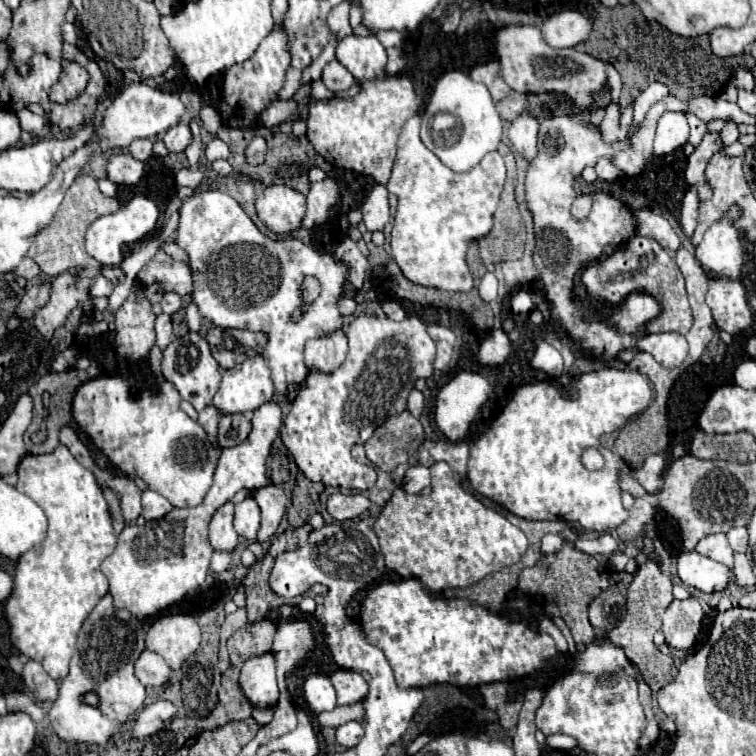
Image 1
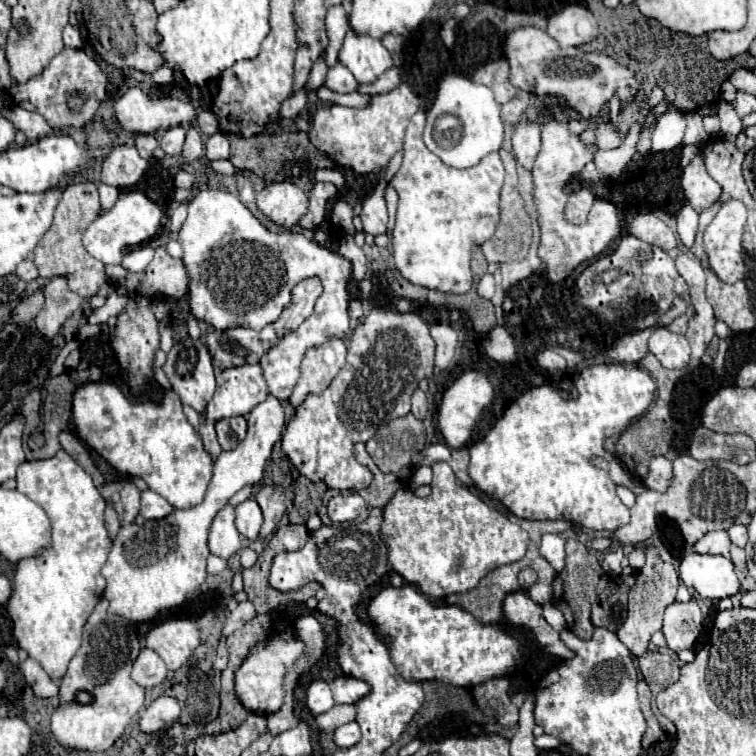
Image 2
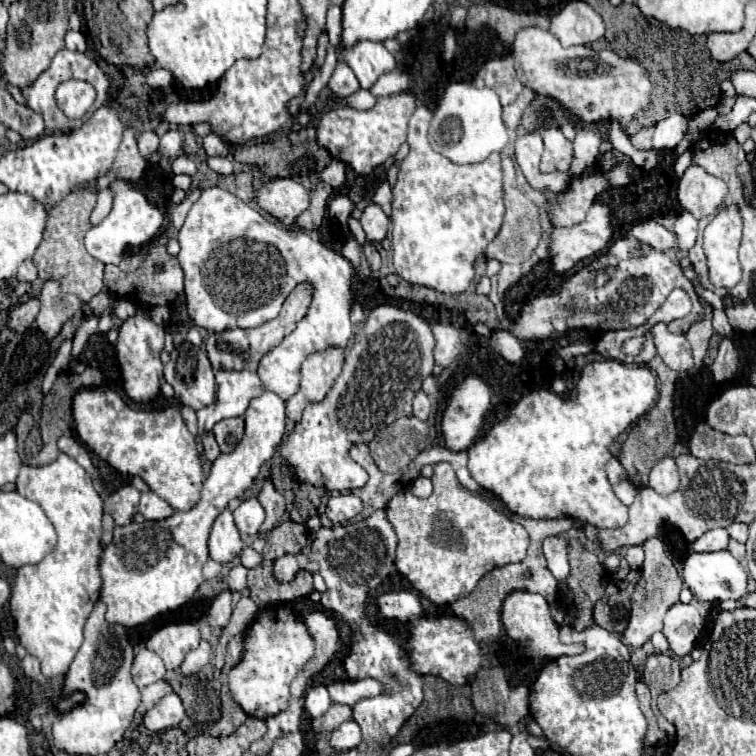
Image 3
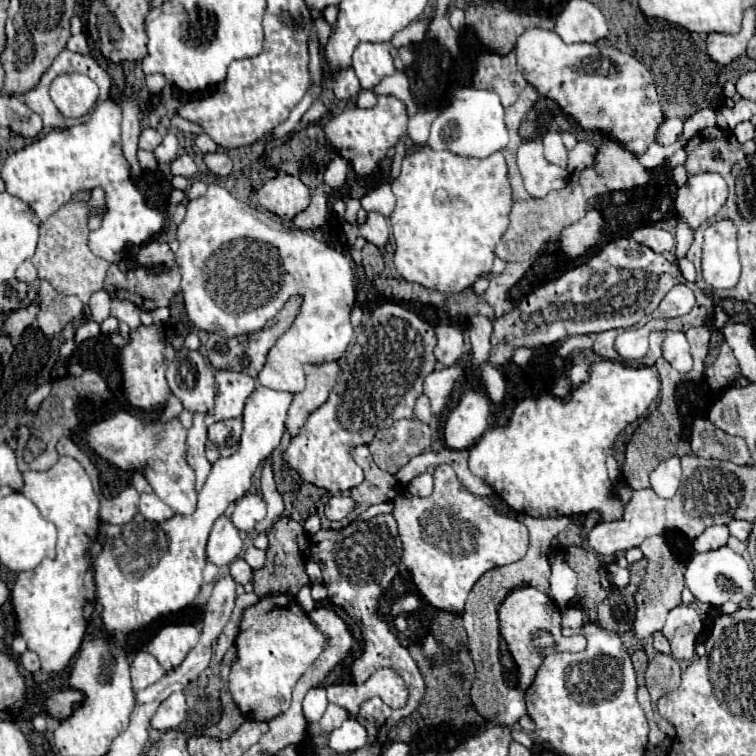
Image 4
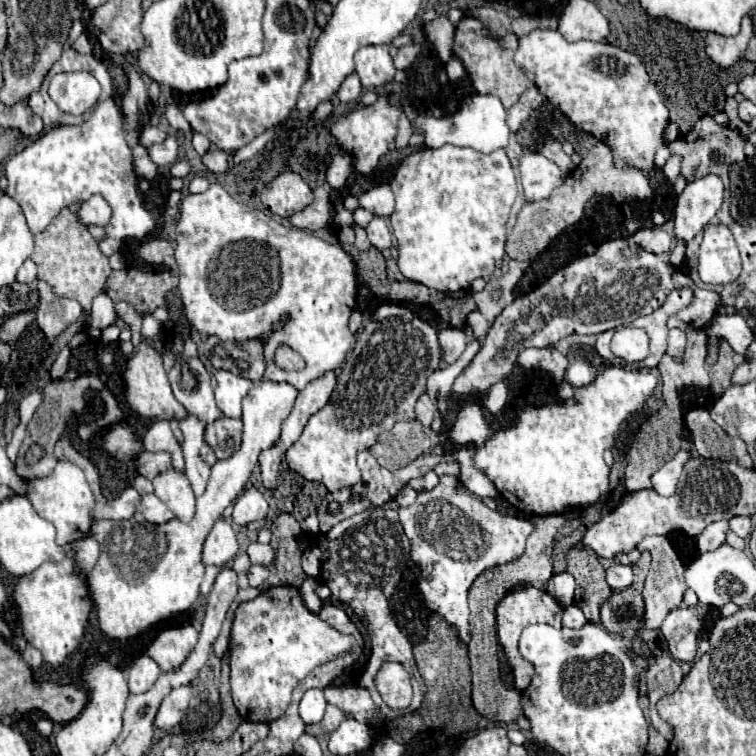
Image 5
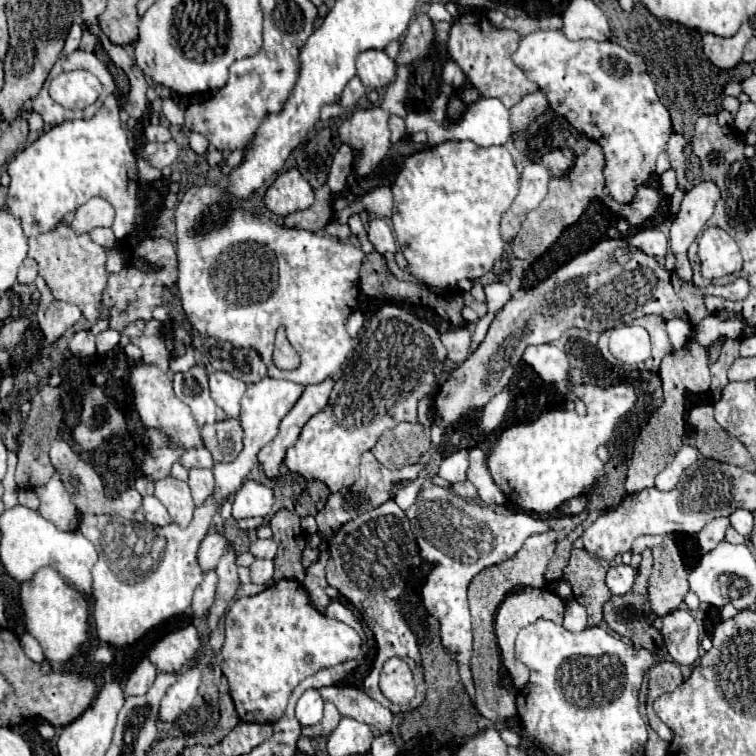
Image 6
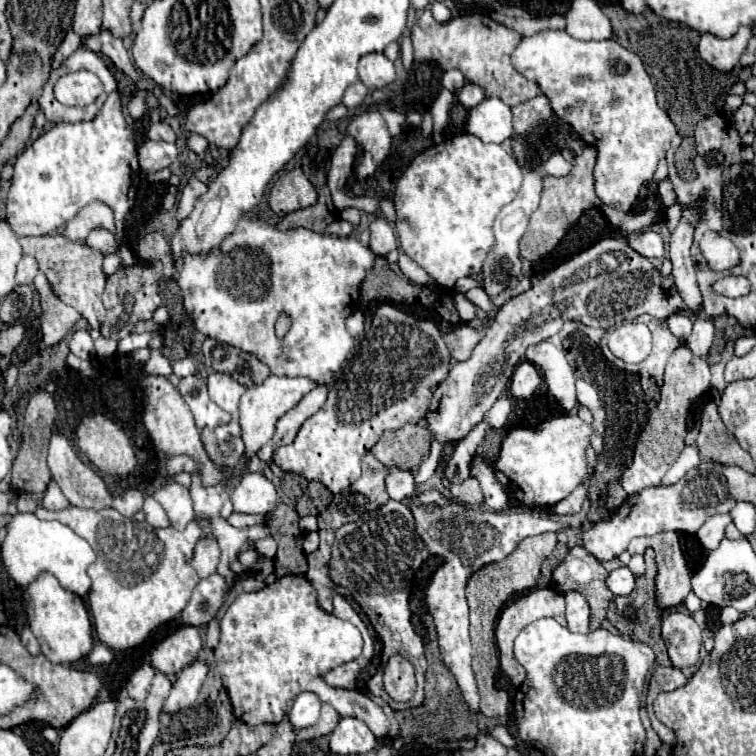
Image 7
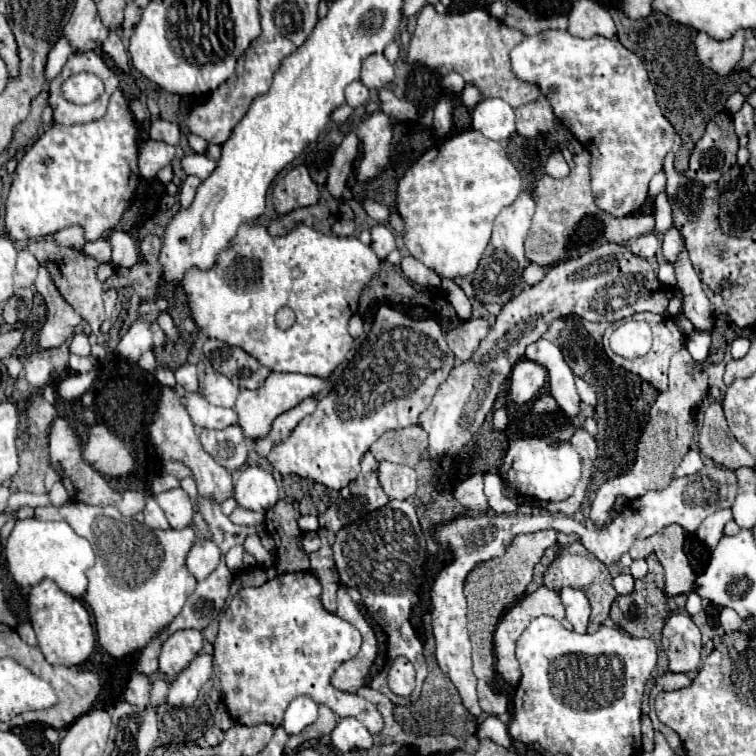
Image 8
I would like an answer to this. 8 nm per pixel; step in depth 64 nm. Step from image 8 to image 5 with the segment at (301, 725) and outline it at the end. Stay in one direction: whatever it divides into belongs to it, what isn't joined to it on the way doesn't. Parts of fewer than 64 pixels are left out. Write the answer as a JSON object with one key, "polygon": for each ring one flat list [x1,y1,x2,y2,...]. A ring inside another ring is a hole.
{"polygon":[[314,688,314,690,306,690,306,694,300,700,300,716,306,724,316,724,322,720,324,716,324,708,326,708,326,698,324,692]]}

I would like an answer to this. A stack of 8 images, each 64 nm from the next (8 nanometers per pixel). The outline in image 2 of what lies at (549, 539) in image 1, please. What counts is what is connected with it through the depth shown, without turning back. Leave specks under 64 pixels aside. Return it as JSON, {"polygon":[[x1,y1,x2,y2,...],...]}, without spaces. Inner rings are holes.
{"polygon":[[544,534,540,554,552,564,556,572,564,568,564,538,558,534]]}

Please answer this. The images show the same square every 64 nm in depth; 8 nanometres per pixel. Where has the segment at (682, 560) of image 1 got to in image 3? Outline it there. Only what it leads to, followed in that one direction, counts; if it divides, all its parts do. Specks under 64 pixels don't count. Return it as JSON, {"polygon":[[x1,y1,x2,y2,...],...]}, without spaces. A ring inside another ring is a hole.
{"polygon":[[692,552,682,568,682,580,698,600,706,602,722,602,722,600,738,600,746,594,746,570,740,566,740,562,728,552,708,552,708,554,696,554]]}

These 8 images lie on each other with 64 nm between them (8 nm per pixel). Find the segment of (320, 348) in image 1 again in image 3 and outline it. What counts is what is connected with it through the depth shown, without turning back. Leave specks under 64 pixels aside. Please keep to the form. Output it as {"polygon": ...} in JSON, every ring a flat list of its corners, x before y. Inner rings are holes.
{"polygon":[[338,346,314,352,302,362,300,390,286,402,286,414,292,422,300,420,306,404,322,400,326,396,336,376,340,374,342,366,344,366,344,350]]}

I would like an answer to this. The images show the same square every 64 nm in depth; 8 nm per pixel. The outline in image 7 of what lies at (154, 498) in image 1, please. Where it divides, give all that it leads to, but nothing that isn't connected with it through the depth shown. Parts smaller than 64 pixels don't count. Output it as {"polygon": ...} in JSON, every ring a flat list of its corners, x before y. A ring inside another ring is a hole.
{"polygon":[[146,496,144,500,144,514,146,514,146,522,154,528,166,528,170,526,170,520,168,520,168,514,166,510,152,498,152,496]]}

